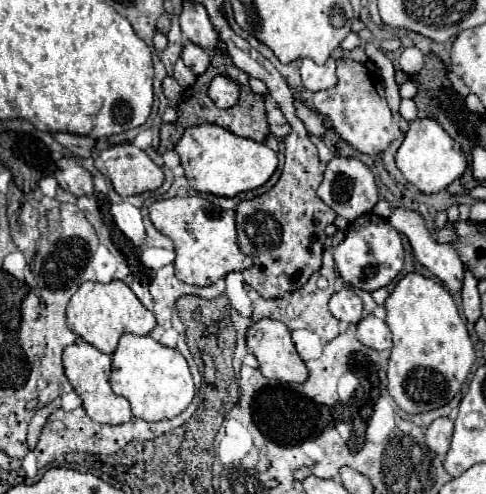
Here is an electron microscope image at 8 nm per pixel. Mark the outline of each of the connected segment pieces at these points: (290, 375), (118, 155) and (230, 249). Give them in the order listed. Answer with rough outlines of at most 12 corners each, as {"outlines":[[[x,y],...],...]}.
{"outlines":[[[267,317],[247,329],[263,377],[303,383],[307,367],[285,323]],[[135,145],[99,151],[121,197],[153,191],[163,171]],[[201,195],[159,199],[149,219],[175,243],[175,275],[211,285],[253,259],[235,215]]]}

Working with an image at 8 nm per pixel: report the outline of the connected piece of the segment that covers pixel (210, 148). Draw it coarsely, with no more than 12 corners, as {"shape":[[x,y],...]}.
{"shape":[[211,123],[175,145],[189,185],[235,197],[277,169],[267,143]]}

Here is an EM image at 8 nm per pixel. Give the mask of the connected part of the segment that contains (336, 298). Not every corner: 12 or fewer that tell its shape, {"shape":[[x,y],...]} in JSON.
{"shape":[[349,287],[331,295],[329,311],[349,325],[363,317],[361,299]]}

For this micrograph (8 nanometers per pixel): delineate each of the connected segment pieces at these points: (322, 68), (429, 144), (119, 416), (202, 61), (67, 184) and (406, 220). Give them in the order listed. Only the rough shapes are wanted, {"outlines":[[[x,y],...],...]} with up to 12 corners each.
{"outlines":[[[335,59],[317,65],[301,61],[301,81],[307,91],[323,91],[337,83]],[[415,119],[395,155],[425,195],[447,189],[467,159],[433,119]],[[85,341],[65,347],[63,369],[97,423],[133,417],[109,385],[111,357]],[[191,43],[183,45],[181,59],[195,75],[209,67],[209,53]],[[75,159],[57,163],[57,183],[75,197],[93,195],[91,173]],[[395,207],[389,221],[409,239],[415,259],[461,291],[463,261],[449,243],[437,243],[425,219]]]}

